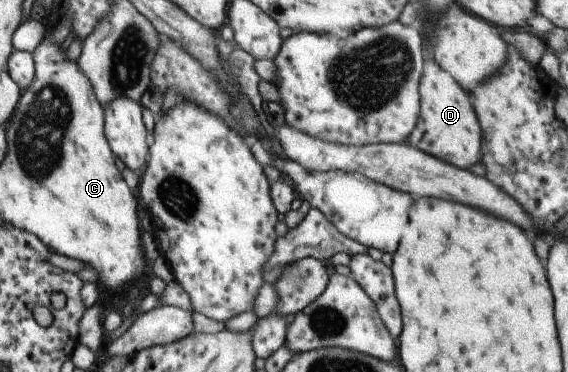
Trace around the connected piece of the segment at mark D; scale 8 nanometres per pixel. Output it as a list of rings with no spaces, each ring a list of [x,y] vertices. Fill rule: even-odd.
[[[428,54],[423,55],[423,67],[418,81],[419,113],[416,125],[407,135],[408,145],[434,155],[450,165],[472,167],[480,161],[482,134],[474,113],[470,95]]]

